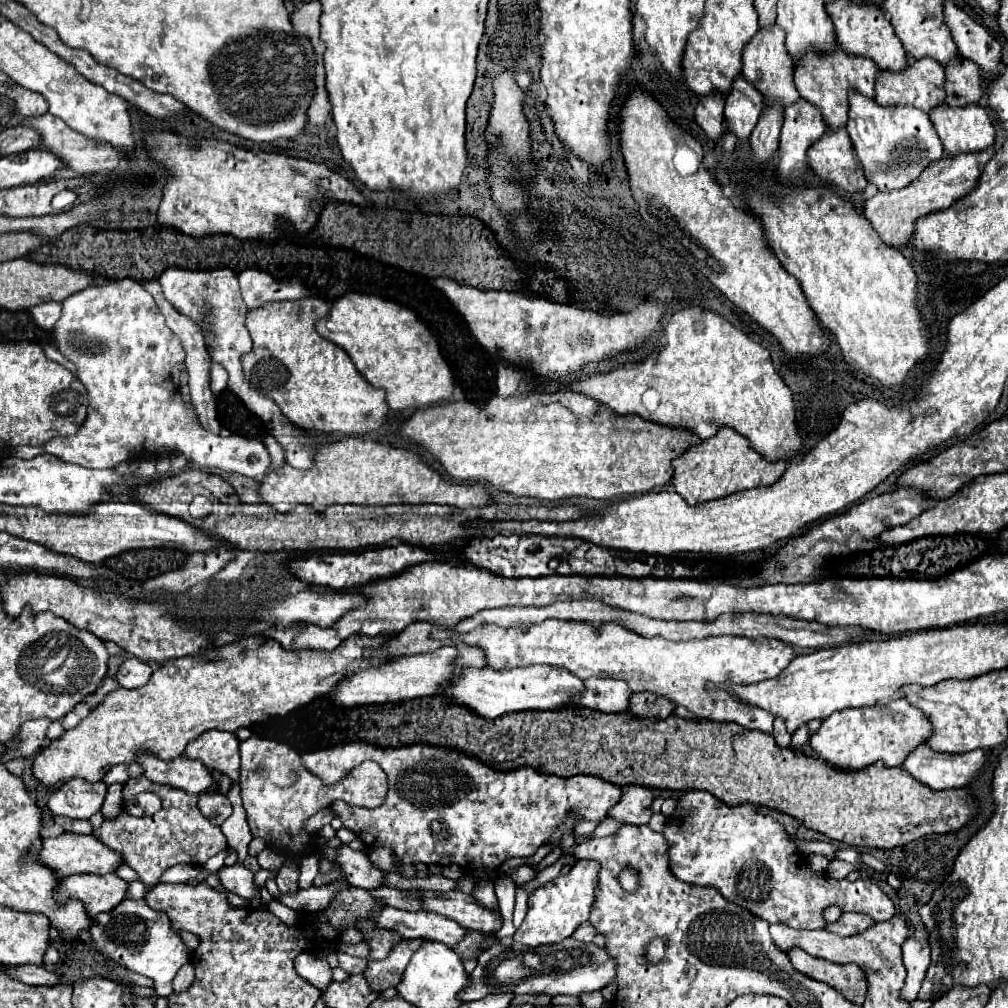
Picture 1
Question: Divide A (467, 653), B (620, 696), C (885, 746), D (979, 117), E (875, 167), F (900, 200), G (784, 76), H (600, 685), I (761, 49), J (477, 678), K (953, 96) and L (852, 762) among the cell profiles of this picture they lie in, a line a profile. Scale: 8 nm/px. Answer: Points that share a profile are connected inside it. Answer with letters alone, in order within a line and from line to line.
A
B H
C L
D
E
F
G I
J
K

